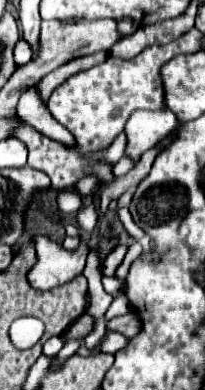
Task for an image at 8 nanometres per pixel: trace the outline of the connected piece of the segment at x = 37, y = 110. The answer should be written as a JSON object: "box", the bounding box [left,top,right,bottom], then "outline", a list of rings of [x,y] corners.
{"box":[16,86,74,144],"outline":[[[36,86],[26,90],[26,94],[22,94],[16,110],[18,110],[18,116],[22,120],[26,120],[30,126],[34,126],[44,136],[48,136],[52,140],[58,140],[58,142],[64,142],[64,144],[72,144],[72,140],[74,140],[72,134],[52,118],[44,100],[40,98]]]}

